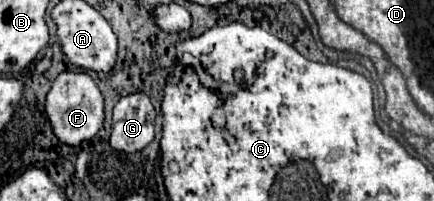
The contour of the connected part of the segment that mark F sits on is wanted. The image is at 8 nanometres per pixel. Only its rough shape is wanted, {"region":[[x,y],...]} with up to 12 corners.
{"region":[[60,73],[46,115],[62,143],[90,141],[104,97],[90,75]]}

